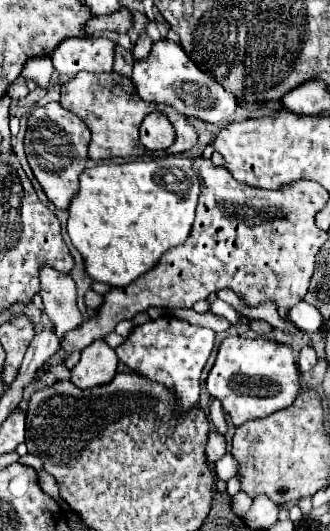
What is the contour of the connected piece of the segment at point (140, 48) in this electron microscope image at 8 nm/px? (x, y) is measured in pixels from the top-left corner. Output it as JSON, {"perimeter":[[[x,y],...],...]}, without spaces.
{"perimeter":[[[142,34],[140,40],[134,44],[132,54],[134,54],[134,58],[138,58],[138,60],[146,60],[146,56],[150,54],[150,48],[152,48],[152,40],[150,40],[146,34]]]}

